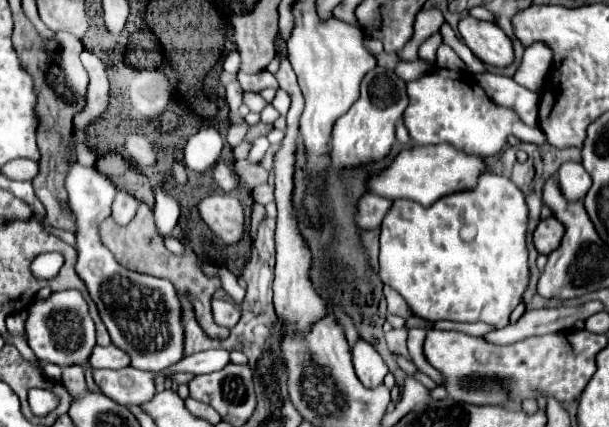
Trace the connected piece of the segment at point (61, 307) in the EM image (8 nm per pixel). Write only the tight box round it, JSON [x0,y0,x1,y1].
[25,291,95,365]

